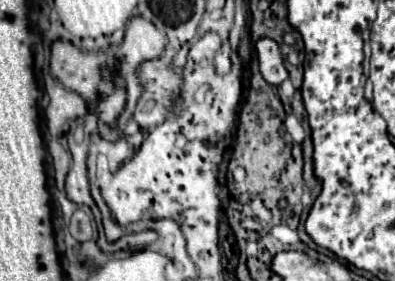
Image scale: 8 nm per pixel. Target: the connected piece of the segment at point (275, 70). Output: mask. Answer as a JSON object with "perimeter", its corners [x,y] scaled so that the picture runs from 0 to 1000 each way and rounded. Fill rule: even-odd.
{"perimeter":[[[668,132],[648,153],[648,174],[653,174],[653,217],[658,217],[663,274],[694,310],[719,295],[729,281],[729,253],[714,224],[714,189],[709,189],[704,153]]]}

